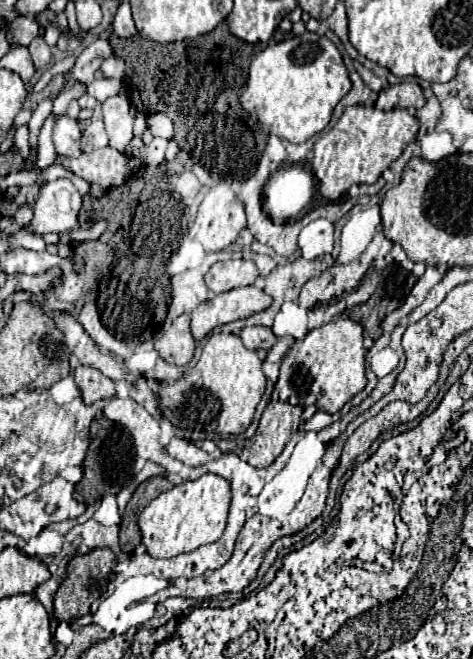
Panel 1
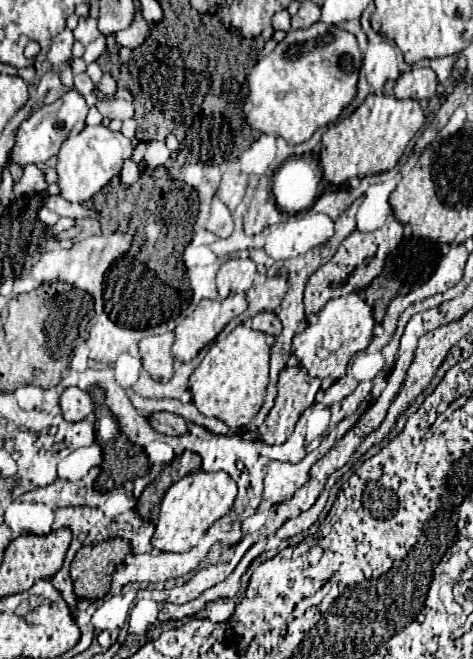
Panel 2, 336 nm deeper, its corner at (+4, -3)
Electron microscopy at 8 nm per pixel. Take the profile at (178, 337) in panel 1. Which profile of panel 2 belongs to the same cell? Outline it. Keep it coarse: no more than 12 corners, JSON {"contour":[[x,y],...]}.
{"contour":[[174,332],[138,344],[144,370],[158,382],[172,378]]}

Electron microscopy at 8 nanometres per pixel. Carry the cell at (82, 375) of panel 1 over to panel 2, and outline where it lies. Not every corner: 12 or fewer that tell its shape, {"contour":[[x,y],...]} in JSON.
{"contour":[[68,388],[60,396],[64,420],[80,422],[92,412],[88,392]]}

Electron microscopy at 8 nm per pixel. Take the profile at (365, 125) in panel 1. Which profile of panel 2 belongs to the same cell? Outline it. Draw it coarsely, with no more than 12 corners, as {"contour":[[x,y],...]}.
{"contour":[[370,94],[322,136],[324,178],[392,170],[426,116]]}

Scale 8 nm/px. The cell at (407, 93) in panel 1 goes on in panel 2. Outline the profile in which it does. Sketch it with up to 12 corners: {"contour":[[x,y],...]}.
{"contour":[[432,68],[402,72],[396,98],[430,100],[438,78]]}

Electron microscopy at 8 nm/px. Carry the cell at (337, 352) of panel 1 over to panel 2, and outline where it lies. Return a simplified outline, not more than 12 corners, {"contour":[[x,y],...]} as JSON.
{"contour":[[358,292],[328,300],[294,336],[310,376],[338,380],[368,348],[372,306]]}

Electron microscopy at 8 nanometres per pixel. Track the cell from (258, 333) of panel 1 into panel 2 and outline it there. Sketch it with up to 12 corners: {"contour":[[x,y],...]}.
{"contour":[[260,312],[250,326],[278,336],[282,322],[274,312]]}

